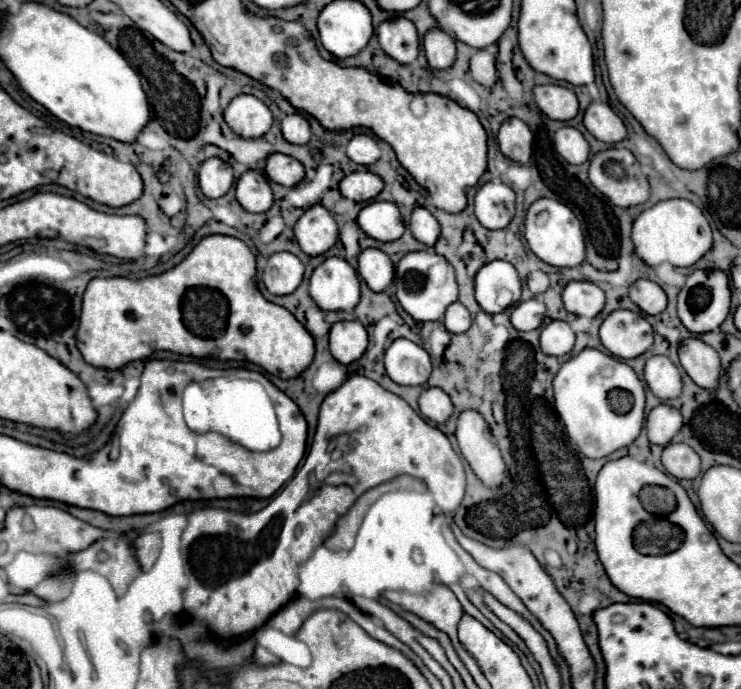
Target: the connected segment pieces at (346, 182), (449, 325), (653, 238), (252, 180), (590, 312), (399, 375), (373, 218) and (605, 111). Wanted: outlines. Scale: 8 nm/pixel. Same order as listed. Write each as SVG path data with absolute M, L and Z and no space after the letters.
M369 170L351 172L349 176L345 176L339 182L341 194L349 200L355 200L355 202L373 200L383 190L383 186L385 186L383 178L377 176L375 172L369 172Z
M453 302L445 316L443 316L443 324L449 332L453 334L461 334L461 332L467 332L469 326L471 326L471 316L469 316L469 310L461 304L461 302Z
M663 200L641 212L633 224L633 244L637 254L649 264L693 266L711 248L711 226L701 210L689 200Z
M247 170L237 180L237 200L247 212L267 212L273 204L273 192L267 178L257 170Z
M569 282L563 290L567 312L593 320L605 306L605 294L593 282Z
M397 338L385 352L385 370L401 386L421 386L431 374L431 358L419 344Z
M393 202L367 204L359 212L357 222L367 236L371 236L379 242L393 242L393 240L401 238L405 232L401 212L399 212L397 204L393 204Z
M593 102L585 110L583 124L597 140L605 144L617 144L627 136L627 128L623 120L611 110L609 104L603 104L603 102Z

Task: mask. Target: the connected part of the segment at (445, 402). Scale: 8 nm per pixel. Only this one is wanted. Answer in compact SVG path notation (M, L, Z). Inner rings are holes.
M427 388L419 396L419 410L427 420L435 424L445 424L453 414L453 404L441 388Z

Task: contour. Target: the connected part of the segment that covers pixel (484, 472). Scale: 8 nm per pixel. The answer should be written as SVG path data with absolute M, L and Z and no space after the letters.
M473 410L463 412L457 420L455 436L459 442L459 450L469 462L475 476L487 488L499 488L505 480L507 466L483 416Z

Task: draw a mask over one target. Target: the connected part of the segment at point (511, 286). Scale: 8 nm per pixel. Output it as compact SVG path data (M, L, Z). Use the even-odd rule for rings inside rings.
M493 260L485 264L475 276L475 298L479 306L497 314L513 306L521 296L521 280L517 270L503 260Z

